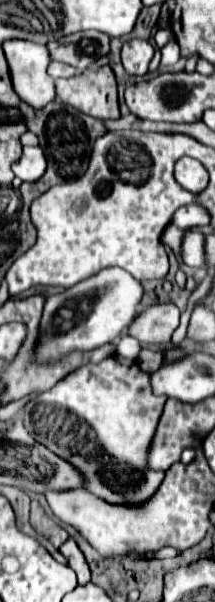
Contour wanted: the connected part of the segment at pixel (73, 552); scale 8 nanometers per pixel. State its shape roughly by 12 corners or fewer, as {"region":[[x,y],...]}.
{"region":[[73,539],[59,547],[81,585],[91,581],[83,553]]}

